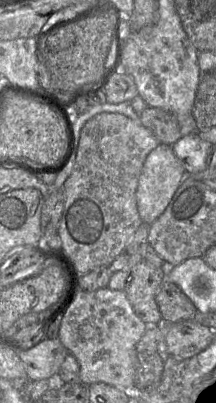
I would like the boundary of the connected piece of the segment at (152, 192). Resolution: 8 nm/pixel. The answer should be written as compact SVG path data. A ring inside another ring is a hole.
M160 143L148 154L136 190L142 223L151 225L161 216L185 177L171 145Z

